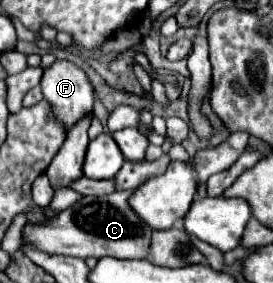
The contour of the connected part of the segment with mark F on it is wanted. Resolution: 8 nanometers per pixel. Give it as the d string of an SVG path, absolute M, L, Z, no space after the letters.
M55 60L45 68L41 88L55 116L67 128L93 110L93 86L85 70L69 60Z

